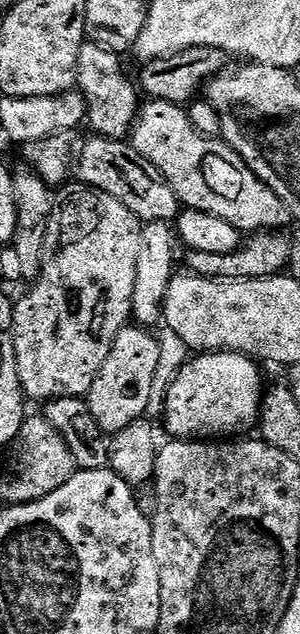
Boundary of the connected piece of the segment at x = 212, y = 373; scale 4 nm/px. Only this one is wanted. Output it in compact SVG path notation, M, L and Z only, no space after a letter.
M205 352L192 357L174 378L168 388L168 397L164 399L162 423L168 427L167 435L177 440L220 442L225 438L240 438L251 433L248 431L251 428L253 431L260 419L260 401L266 391L266 383L260 377L261 365L241 352Z

